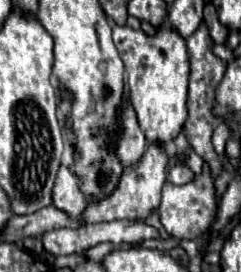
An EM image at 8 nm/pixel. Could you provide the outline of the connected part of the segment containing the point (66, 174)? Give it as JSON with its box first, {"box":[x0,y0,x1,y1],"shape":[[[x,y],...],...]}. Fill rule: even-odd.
{"box":[52,164,86,218],"shape":[[[62,164],[58,170],[52,202],[56,208],[68,212],[72,218],[80,218],[86,206],[86,196],[80,190],[80,178],[66,164]]]}

